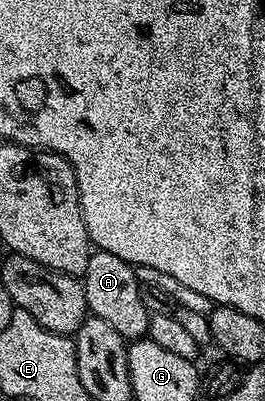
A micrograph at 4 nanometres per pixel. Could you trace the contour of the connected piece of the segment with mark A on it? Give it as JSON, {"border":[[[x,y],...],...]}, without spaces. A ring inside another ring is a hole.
{"border":[[[96,249],[81,281],[90,317],[105,320],[125,340],[139,340],[146,335],[151,313],[143,303],[143,291],[135,275],[135,267],[121,260],[121,256],[113,256],[113,252]]]}

